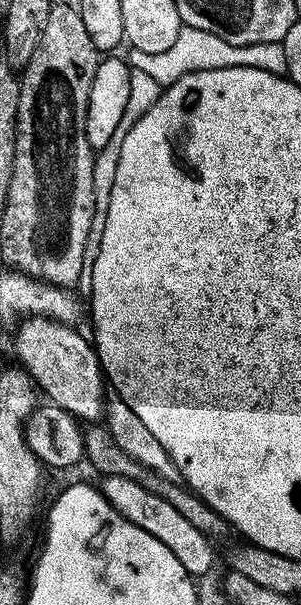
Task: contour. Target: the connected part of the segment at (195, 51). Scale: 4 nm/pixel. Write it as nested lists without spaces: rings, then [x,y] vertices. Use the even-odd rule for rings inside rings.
[[[183,25],[180,36],[164,52],[149,54],[131,49],[128,54],[128,61],[135,70],[148,72],[158,82],[158,85],[165,88],[186,74],[197,70],[215,70],[216,68],[232,68],[233,66],[262,66],[263,47],[241,46],[240,44],[228,44],[228,40],[220,40],[212,32],[204,32],[204,28],[192,28]]]

